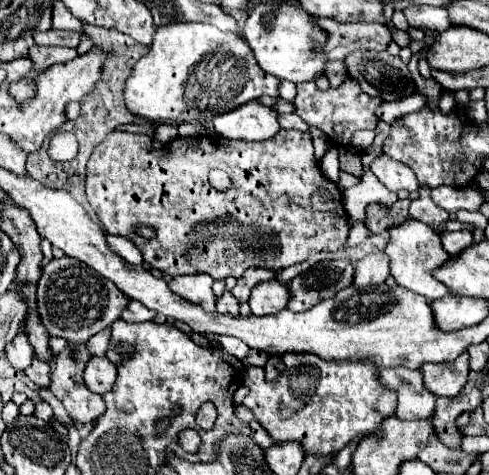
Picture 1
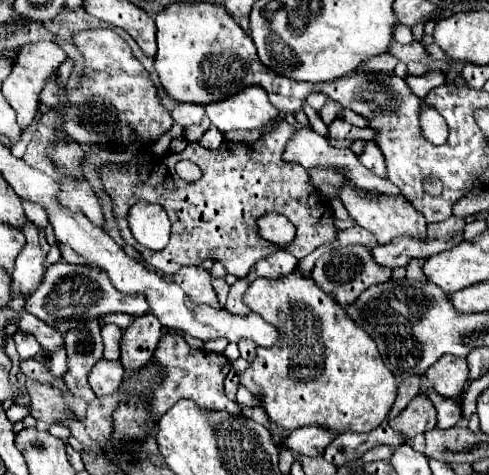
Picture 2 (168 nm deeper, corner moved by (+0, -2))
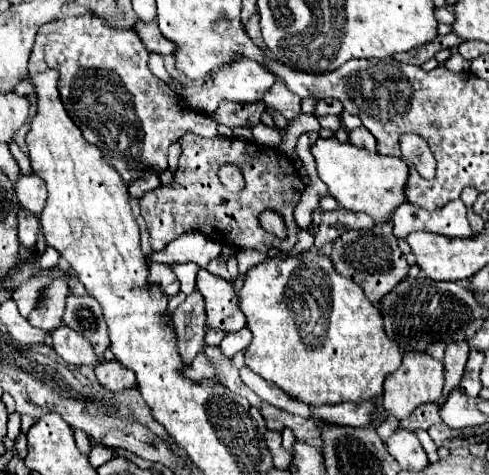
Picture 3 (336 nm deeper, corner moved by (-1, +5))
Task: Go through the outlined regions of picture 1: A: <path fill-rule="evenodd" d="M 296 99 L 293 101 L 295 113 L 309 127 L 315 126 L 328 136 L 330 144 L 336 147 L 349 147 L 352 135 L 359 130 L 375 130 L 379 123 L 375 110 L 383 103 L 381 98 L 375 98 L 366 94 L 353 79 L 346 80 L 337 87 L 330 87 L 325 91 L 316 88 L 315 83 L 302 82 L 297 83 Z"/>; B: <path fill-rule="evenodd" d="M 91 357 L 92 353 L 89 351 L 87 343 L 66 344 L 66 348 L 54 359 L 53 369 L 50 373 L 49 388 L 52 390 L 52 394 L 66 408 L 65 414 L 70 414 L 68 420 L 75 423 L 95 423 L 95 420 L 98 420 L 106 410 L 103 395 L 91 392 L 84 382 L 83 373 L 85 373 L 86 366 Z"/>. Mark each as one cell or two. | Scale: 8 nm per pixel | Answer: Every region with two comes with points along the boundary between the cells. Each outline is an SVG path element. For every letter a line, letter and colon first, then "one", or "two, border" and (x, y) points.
A: one
B: one

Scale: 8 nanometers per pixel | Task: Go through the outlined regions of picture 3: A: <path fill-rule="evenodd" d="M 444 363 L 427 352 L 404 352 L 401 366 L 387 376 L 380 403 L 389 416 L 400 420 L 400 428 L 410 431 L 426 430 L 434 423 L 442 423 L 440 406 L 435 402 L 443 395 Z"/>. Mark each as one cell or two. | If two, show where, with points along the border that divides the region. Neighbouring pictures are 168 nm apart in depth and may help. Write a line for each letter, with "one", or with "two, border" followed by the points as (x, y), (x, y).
A: two, border (434, 402), (425, 402), (417, 406), (409, 416), (400, 420)

